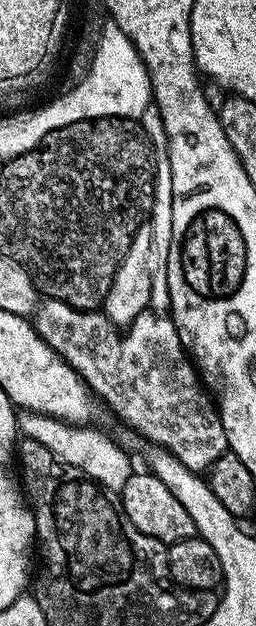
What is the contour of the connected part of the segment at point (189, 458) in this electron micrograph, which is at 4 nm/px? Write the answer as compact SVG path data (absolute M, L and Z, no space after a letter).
M45 298L34 312L37 333L76 370L88 390L125 423L133 427L144 439L157 448L169 451L190 471L204 473L228 451L226 429L213 396L206 390L197 368L184 350L178 329L167 314L151 309L143 311L121 334L99 310L79 311L57 299Z

